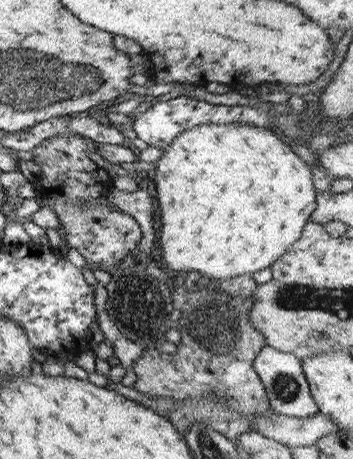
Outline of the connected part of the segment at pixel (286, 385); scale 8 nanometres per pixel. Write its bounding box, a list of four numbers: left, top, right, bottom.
[254,345,319,418]

